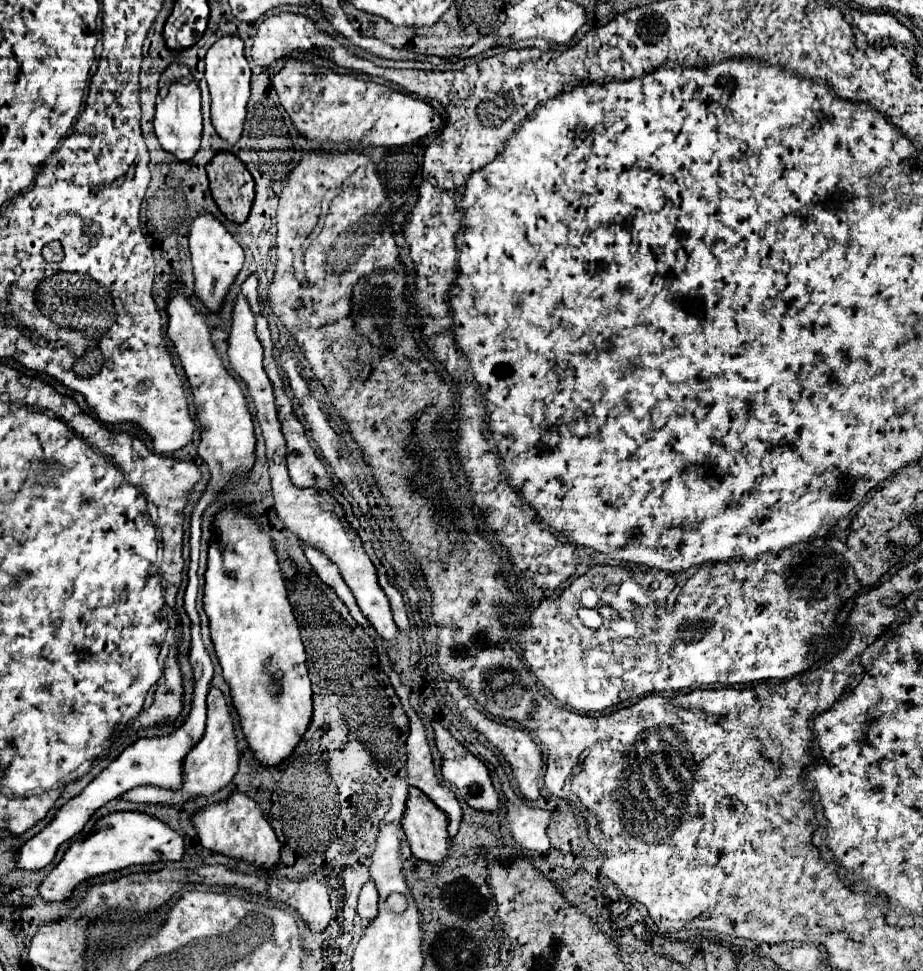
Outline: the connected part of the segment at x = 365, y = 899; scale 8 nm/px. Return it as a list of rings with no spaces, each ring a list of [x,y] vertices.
[[[367,882],[359,894],[359,906],[357,906],[359,916],[363,920],[373,920],[377,916],[377,902],[379,902],[379,894],[377,894],[375,884]]]

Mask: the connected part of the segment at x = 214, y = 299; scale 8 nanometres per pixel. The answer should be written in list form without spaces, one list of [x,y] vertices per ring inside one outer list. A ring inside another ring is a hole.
[[[199,212],[199,216],[193,218],[191,230],[189,230],[189,248],[191,248],[191,260],[193,260],[193,274],[195,274],[195,294],[201,298],[201,302],[217,312],[221,308],[221,302],[233,284],[235,276],[239,274],[243,266],[243,248],[237,244],[233,234],[227,232],[227,228],[209,212]]]

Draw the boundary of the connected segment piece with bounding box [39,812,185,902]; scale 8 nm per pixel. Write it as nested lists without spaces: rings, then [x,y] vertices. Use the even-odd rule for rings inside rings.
[[[111,812],[103,816],[95,830],[85,838],[73,842],[63,854],[61,862],[49,872],[49,876],[39,886],[43,900],[55,902],[71,896],[73,888],[83,880],[95,878],[105,872],[123,870],[133,864],[153,864],[159,860],[181,860],[185,850],[183,838],[165,822],[143,812]]]

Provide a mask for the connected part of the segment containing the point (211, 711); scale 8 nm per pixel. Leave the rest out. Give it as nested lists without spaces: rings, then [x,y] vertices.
[[[211,688],[207,694],[207,730],[203,738],[191,748],[191,752],[183,760],[181,788],[165,790],[165,788],[155,788],[155,786],[137,786],[129,790],[123,798],[131,802],[145,802],[145,804],[183,804],[191,796],[209,796],[225,788],[231,782],[231,778],[237,774],[237,764],[239,764],[239,750],[237,750],[233,722],[229,718],[229,706],[221,690]]]

